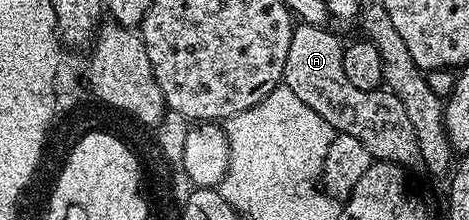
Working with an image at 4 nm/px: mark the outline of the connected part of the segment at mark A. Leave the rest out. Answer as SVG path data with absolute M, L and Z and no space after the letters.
M304 23L295 26L285 59L285 88L311 107L337 134L359 139L373 160L396 163L405 169L417 168L421 164L419 141L403 103L387 89L361 91L353 86L345 75L344 43L328 30L325 26Z

